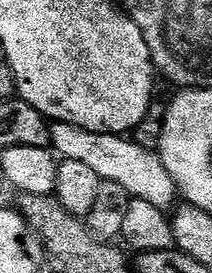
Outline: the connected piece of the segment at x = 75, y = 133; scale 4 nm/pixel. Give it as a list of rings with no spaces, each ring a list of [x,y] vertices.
[[[58,123],[50,130],[50,144],[61,160],[85,163],[90,170],[96,171],[101,181],[120,183],[120,187],[124,187],[131,198],[139,197],[156,207],[169,210],[179,196],[172,177],[168,175],[168,171],[164,171],[162,158],[155,150],[140,147],[133,139],[117,133],[90,133],[75,125]]]

